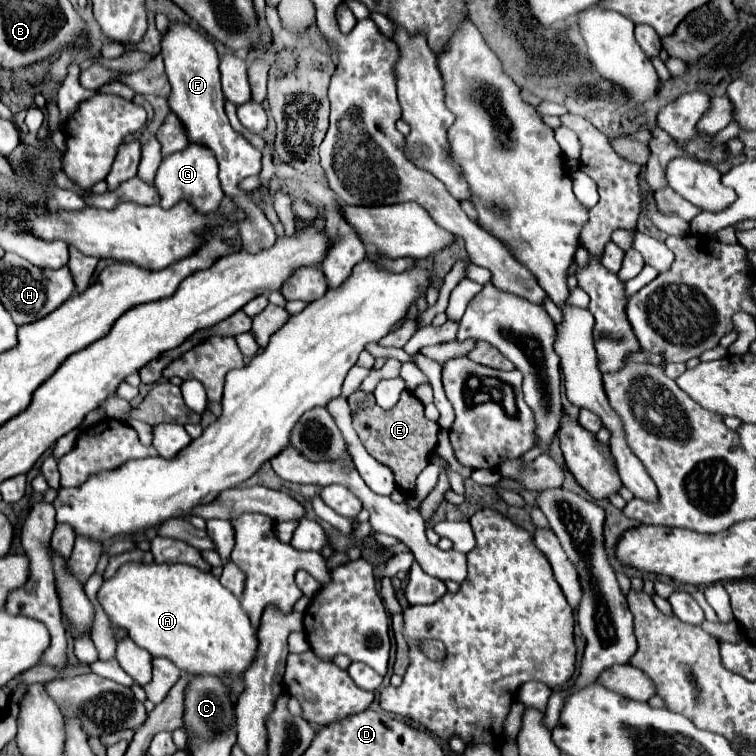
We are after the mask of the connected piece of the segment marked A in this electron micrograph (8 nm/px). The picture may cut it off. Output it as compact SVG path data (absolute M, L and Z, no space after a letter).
M124 564L110 580L98 590L98 600L108 618L126 628L128 636L146 648L152 656L164 656L172 660L182 674L214 674L214 676L238 676L254 664L258 656L256 628L252 626L242 604L228 588L220 584L210 572L202 572L190 564Z

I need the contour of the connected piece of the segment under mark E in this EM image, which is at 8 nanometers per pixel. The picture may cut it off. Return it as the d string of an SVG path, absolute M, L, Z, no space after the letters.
M362 390L350 394L348 402L350 406L358 406L352 408L352 424L368 454L378 462L386 464L388 468L392 468L396 484L402 492L414 492L416 478L428 466L428 456L436 448L436 436L440 430L436 422L430 422L424 416L424 404L420 404L420 400L416 400L416 396L408 390L400 394L400 400L392 410L380 408L376 400L370 394L364 394Z

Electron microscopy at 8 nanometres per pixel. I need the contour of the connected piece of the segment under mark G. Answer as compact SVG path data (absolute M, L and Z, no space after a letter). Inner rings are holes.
M194 142L188 148L184 148L184 152L174 152L172 156L162 158L160 168L156 170L154 186L158 188L158 192L162 196L162 200L160 200L162 208L172 208L176 202L186 198L202 214L216 212L216 208L220 206L220 200L224 196L224 192L220 188L220 180L218 180L216 156L212 154L212 150L208 146L194 144Z

